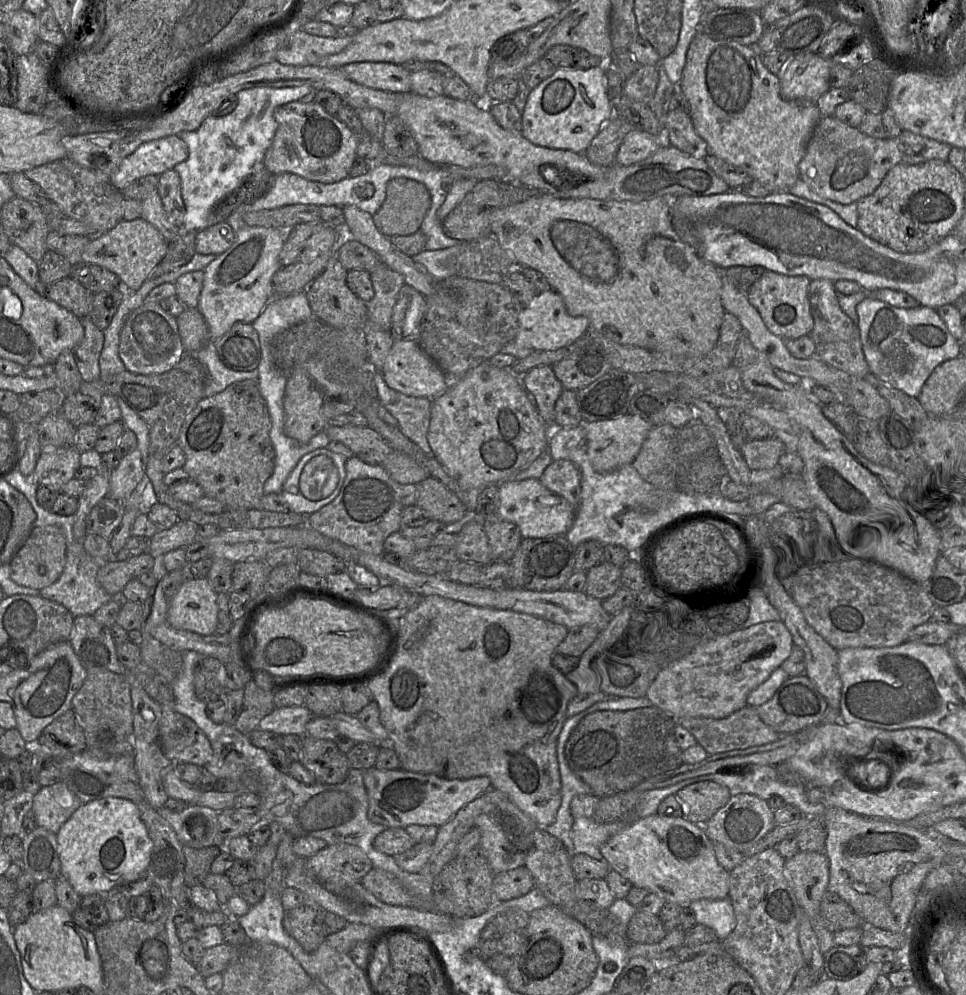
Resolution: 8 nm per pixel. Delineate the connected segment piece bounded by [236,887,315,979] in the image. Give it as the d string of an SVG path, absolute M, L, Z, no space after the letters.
M266 887L263 899L251 906L246 915L236 919L245 930L248 941L272 943L285 948L314 979L315 968L311 966L310 953L306 952L283 927L284 908L279 894Z

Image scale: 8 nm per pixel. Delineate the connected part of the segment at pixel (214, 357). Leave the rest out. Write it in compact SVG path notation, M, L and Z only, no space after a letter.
M214 341L207 342L197 353L192 354L201 363L205 372L205 396L225 390L233 383L247 379L257 380L257 371L234 371L226 367L218 357Z

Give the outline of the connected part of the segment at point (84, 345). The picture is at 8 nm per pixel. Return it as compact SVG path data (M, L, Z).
M89 317L82 318L81 322L84 338L73 352L83 381L93 382L100 378L99 357L104 345L104 334Z

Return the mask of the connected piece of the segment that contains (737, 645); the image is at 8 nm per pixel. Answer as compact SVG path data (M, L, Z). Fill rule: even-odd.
M782 621L763 622L729 634L714 635L701 641L682 658L670 661L657 674L646 697L672 718L703 717L722 719L747 706L749 693L766 681L790 656L792 635Z

